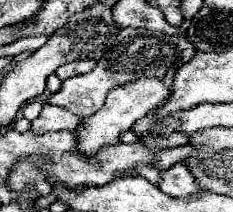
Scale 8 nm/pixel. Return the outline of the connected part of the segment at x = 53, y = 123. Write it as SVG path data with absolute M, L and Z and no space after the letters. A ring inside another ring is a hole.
M43 104L41 114L33 120L31 130L37 134L45 134L51 130L75 130L79 126L79 116L71 114L69 110L53 104Z

